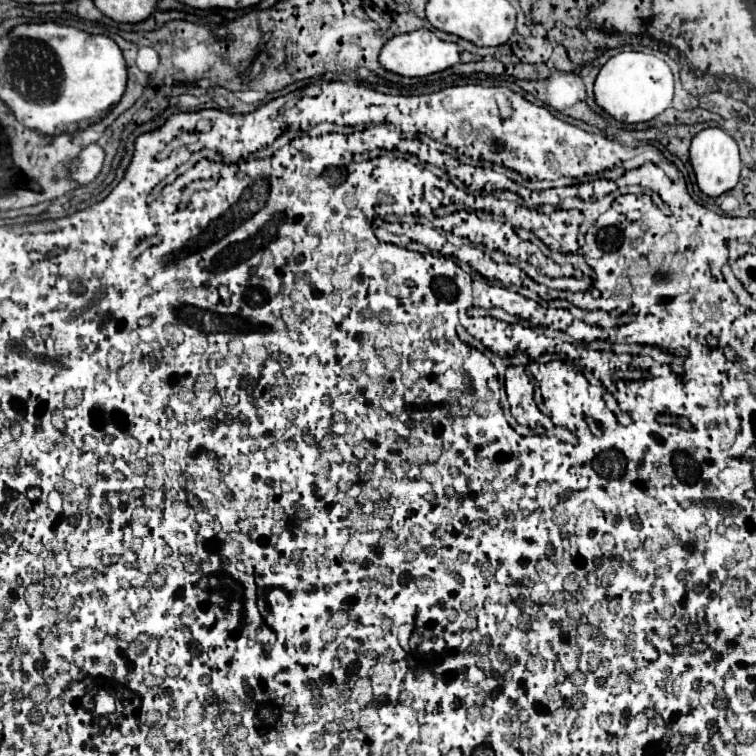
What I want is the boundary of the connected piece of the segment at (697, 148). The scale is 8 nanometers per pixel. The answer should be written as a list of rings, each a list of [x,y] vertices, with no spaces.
[[[706,128],[706,130],[698,132],[692,138],[692,144],[690,144],[690,164],[694,168],[698,188],[706,196],[712,196],[712,198],[732,190],[738,184],[740,168],[742,168],[742,162],[740,162],[740,156],[738,156],[738,144],[722,128]]]

